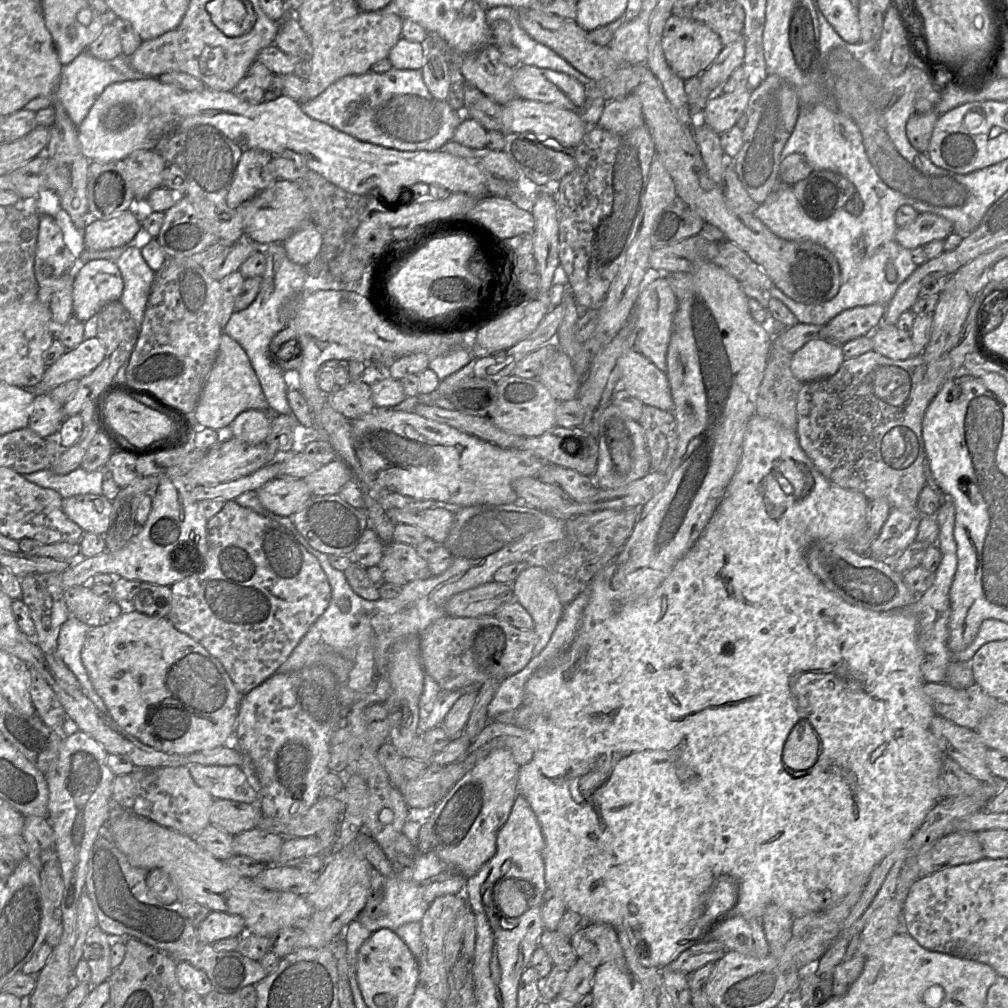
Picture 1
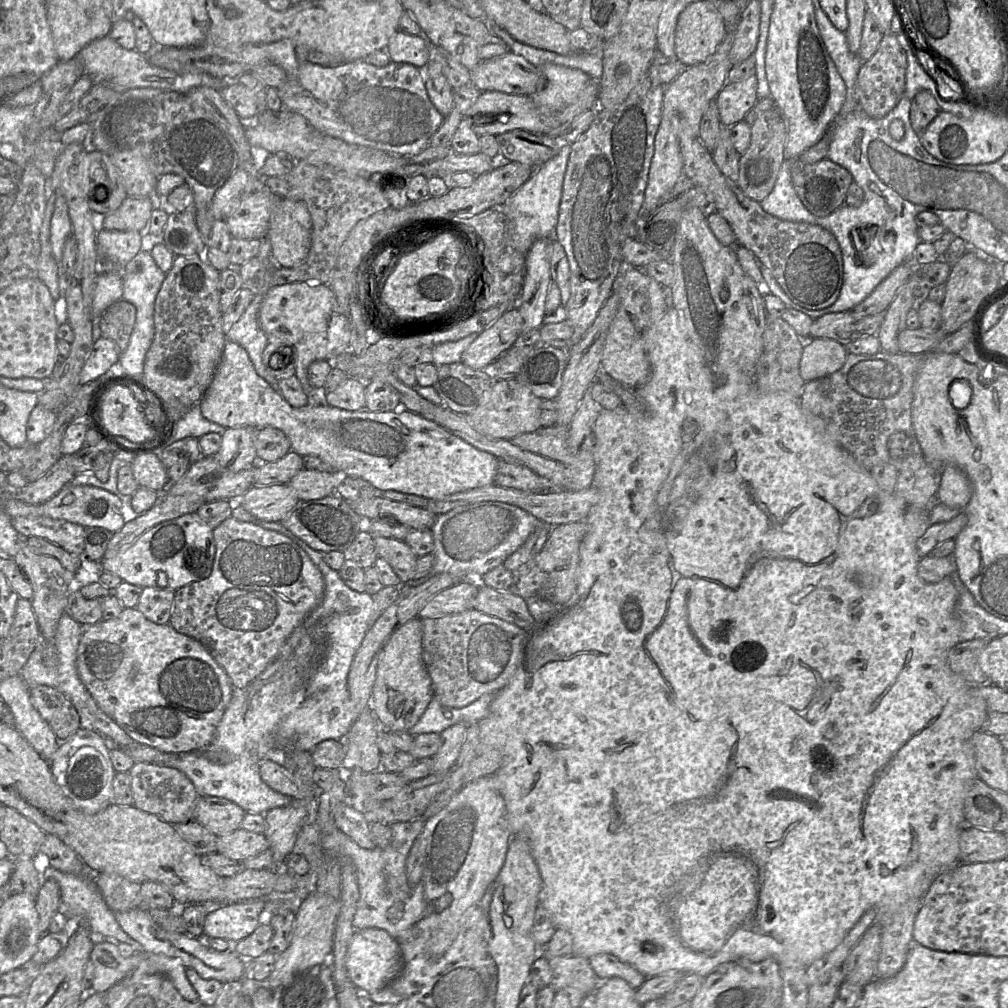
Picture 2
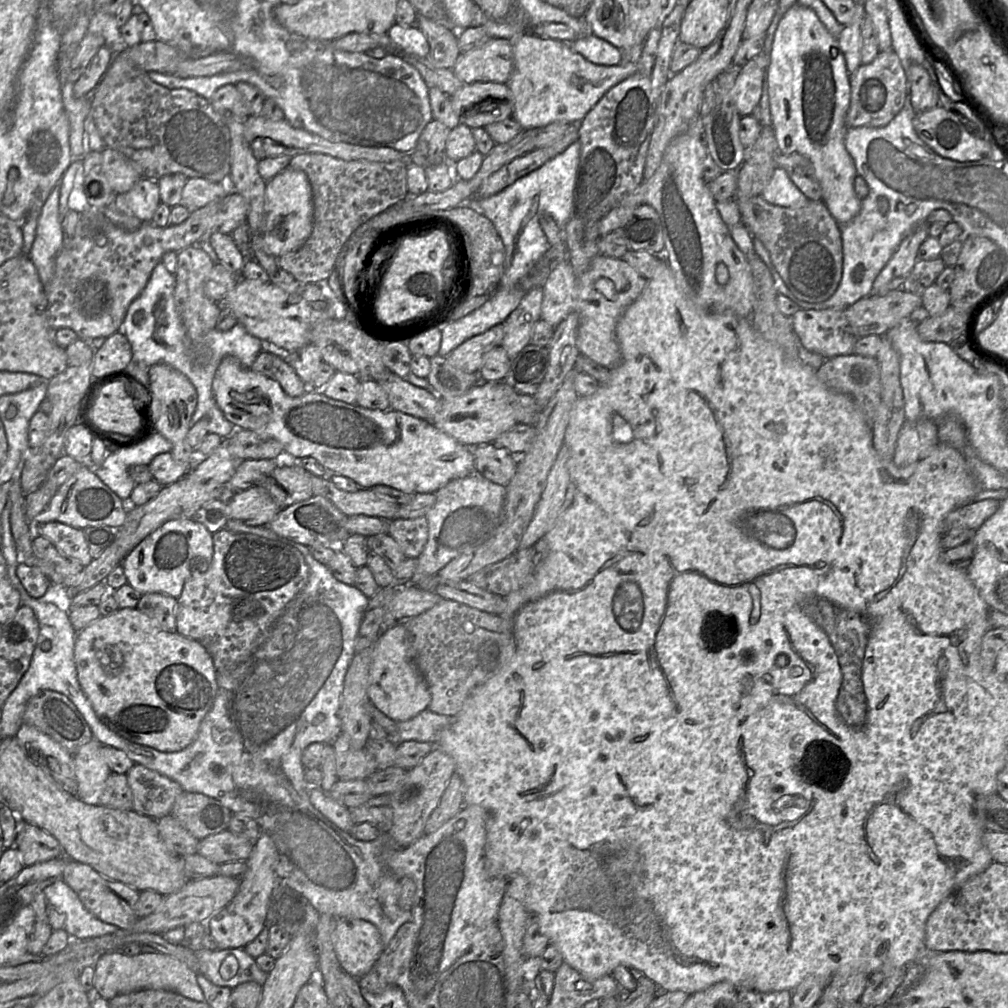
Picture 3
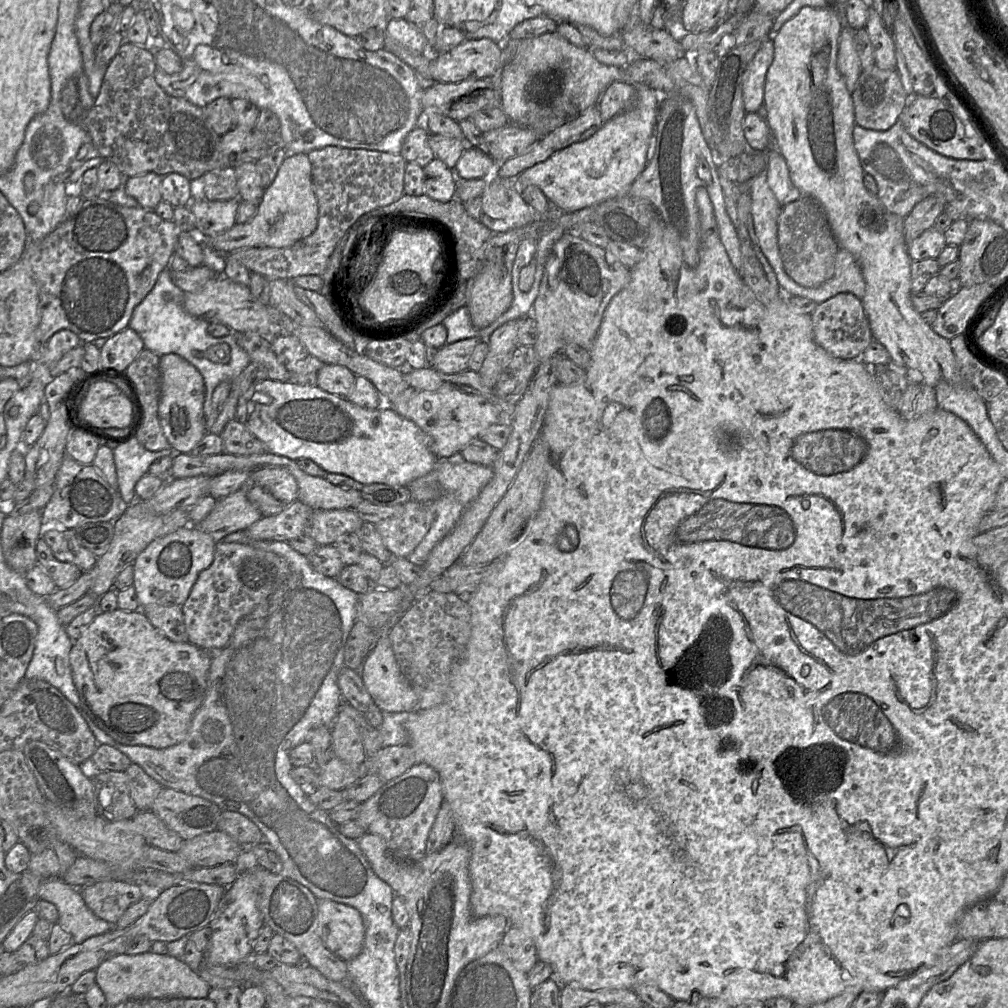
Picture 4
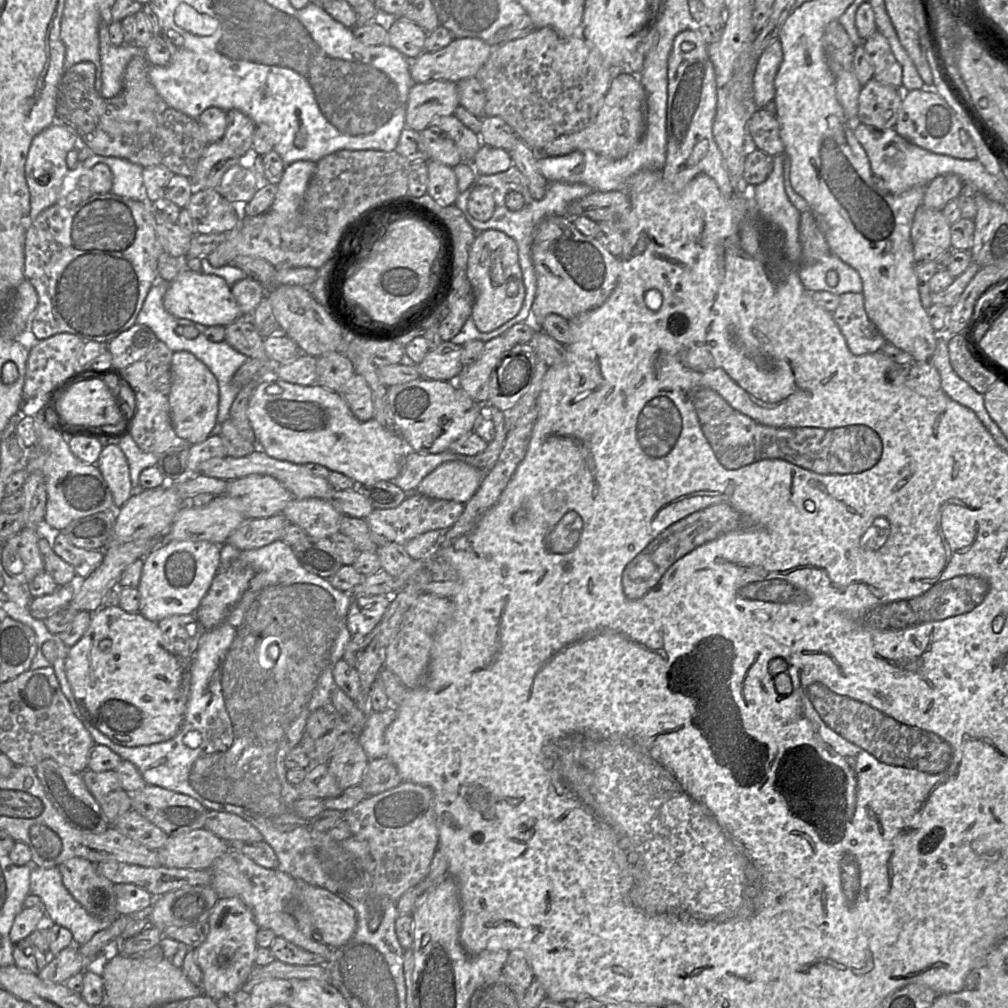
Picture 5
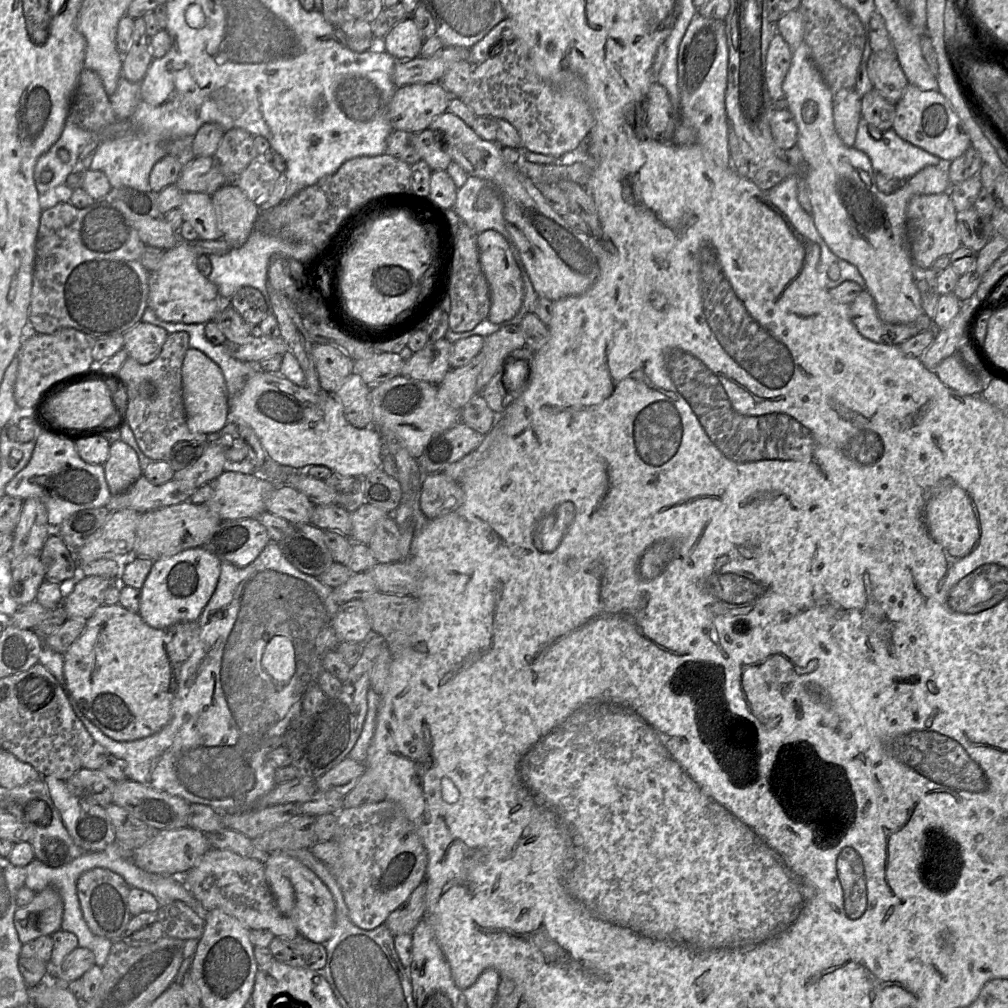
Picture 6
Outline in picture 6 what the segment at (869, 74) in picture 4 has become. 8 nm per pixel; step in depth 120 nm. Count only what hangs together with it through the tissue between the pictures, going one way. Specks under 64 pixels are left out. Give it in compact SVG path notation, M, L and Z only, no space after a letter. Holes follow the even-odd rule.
M876 89L861 98L861 116L874 128L885 132L892 129L896 105L886 100Z

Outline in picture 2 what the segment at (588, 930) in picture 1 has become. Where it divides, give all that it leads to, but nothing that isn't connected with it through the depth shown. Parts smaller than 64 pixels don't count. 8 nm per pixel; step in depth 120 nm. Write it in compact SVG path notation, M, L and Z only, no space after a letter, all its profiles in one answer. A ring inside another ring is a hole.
M597 954L588 961L600 981L618 977L625 980L634 989L638 989L645 982L646 977L643 974L612 954Z

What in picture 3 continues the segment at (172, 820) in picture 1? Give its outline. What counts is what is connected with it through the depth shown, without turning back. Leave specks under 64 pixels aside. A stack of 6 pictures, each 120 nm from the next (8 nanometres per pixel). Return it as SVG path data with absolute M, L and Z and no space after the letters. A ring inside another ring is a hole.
M136 763L126 775L135 812L155 820L171 814L176 798L183 792L176 781Z

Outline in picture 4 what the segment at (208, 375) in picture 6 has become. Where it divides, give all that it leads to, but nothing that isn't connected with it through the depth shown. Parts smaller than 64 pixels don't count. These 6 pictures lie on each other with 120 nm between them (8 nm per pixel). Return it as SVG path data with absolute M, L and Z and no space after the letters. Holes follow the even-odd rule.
M170 353L160 356L161 394L159 421L170 447L178 453L190 453L208 432L204 421L205 386L200 372L183 357Z

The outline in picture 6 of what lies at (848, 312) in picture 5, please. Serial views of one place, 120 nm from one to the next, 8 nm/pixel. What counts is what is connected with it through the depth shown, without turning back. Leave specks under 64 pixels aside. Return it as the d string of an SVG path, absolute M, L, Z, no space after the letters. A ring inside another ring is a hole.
M863 290L849 306L850 317L857 330L863 337L875 343L900 345L911 337L933 328L933 320L926 314L905 324L883 321L878 315L874 298L867 290Z

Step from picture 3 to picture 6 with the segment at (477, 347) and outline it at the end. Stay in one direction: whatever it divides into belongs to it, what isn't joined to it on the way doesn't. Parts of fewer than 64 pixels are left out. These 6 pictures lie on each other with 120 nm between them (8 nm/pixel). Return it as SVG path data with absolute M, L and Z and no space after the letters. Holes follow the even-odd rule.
M445 338L428 342L423 349L413 353L410 359L404 361L401 375L411 379L438 385L443 380L447 372L451 369L449 365L451 348L452 344Z

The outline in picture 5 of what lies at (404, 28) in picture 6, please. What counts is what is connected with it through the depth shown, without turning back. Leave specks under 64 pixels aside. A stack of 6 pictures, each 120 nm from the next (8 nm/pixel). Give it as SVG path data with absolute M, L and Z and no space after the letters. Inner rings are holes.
M397 19L387 26L388 44L407 59L414 60L424 52L427 33L418 24Z

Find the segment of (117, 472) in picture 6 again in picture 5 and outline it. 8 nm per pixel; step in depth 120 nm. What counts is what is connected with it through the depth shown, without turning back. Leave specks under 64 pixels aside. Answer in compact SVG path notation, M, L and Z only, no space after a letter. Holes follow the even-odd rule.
M119 445L104 446L95 465L112 493L114 510L119 509L133 494L125 454Z

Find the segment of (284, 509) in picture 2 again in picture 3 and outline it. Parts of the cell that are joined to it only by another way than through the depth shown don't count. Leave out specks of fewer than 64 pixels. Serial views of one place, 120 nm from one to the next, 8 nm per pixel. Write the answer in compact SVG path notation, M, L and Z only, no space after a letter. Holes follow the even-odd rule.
M264 486L237 492L228 501L228 516L250 526L270 523L282 510Z

